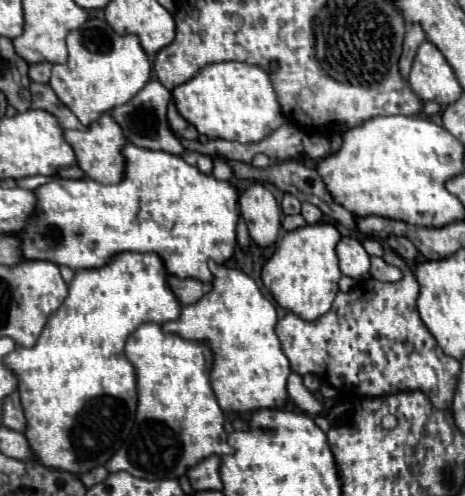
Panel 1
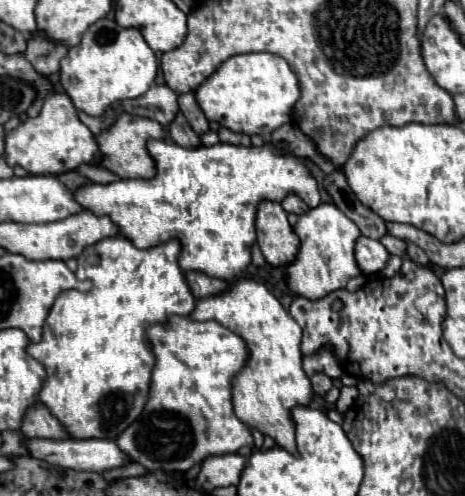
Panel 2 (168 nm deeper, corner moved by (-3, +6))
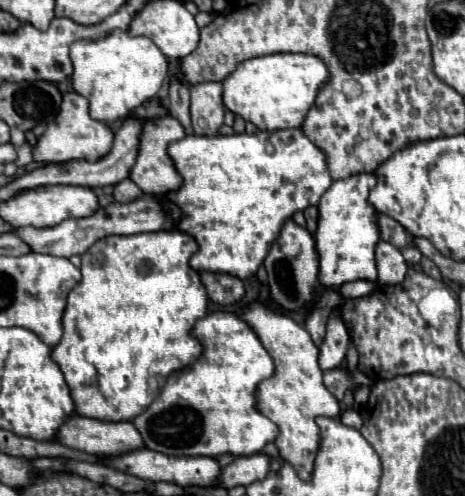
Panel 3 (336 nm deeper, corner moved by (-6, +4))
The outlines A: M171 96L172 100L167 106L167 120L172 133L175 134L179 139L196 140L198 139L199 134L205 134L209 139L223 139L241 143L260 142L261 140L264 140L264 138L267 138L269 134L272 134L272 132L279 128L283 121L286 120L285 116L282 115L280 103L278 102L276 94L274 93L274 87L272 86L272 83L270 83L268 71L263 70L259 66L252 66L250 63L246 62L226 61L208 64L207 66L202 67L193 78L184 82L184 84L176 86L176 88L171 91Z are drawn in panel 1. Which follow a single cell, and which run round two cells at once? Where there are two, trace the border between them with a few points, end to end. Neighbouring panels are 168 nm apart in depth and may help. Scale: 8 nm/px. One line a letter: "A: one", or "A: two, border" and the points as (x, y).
A: two, border (173, 100), (177, 111), (199, 133)

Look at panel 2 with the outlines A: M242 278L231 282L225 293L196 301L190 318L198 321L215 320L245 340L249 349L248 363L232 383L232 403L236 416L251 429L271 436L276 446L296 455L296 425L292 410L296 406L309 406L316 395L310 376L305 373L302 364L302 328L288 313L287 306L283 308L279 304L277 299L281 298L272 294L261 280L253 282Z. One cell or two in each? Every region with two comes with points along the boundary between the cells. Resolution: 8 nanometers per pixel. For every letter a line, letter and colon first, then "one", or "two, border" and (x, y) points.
A: one

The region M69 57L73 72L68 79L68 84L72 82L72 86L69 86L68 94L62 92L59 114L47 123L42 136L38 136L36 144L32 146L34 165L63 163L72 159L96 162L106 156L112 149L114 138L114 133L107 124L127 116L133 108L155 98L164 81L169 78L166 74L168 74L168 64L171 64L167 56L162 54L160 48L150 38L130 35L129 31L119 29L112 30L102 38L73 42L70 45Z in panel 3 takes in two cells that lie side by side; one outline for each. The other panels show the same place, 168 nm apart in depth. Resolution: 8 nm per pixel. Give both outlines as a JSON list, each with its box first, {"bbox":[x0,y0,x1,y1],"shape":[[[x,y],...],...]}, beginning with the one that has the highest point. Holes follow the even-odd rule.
[{"bbox":[68,29,171,125],"shape":[[[119,29],[112,30],[102,38],[73,42],[70,45],[69,57],[73,65],[73,72],[68,79],[68,84],[72,82],[72,86],[69,86],[70,90],[87,98],[89,116],[106,125],[127,116],[130,110],[140,106],[143,102],[155,98],[164,81],[169,78],[166,74],[168,74],[168,64],[171,64],[167,56],[162,54],[160,48],[150,38],[130,35],[129,31]]]},{"bbox":[32,89,114,165],"shape":[[[68,89],[68,94],[62,92],[62,103],[59,114],[48,122],[42,136],[38,136],[32,146],[34,165],[63,163],[70,160],[87,160],[96,162],[106,156],[112,149],[114,133],[104,122],[93,120],[89,116],[89,102],[84,96]]]}]

